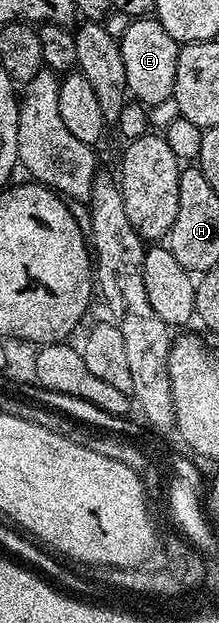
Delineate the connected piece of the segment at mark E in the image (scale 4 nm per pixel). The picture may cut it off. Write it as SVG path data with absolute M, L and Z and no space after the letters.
M153 16L132 19L119 41L119 48L125 64L128 91L138 103L152 108L172 99L175 93L180 45L175 39L170 38L159 20Z

